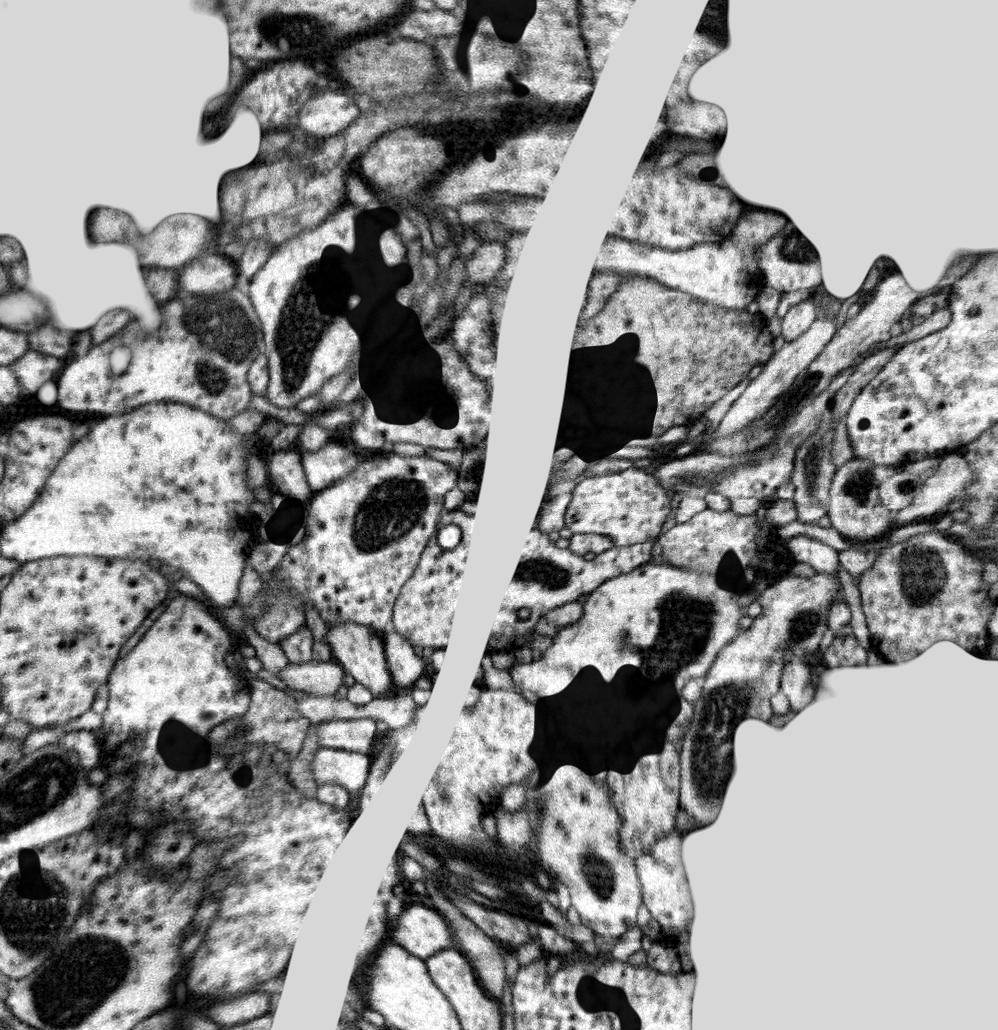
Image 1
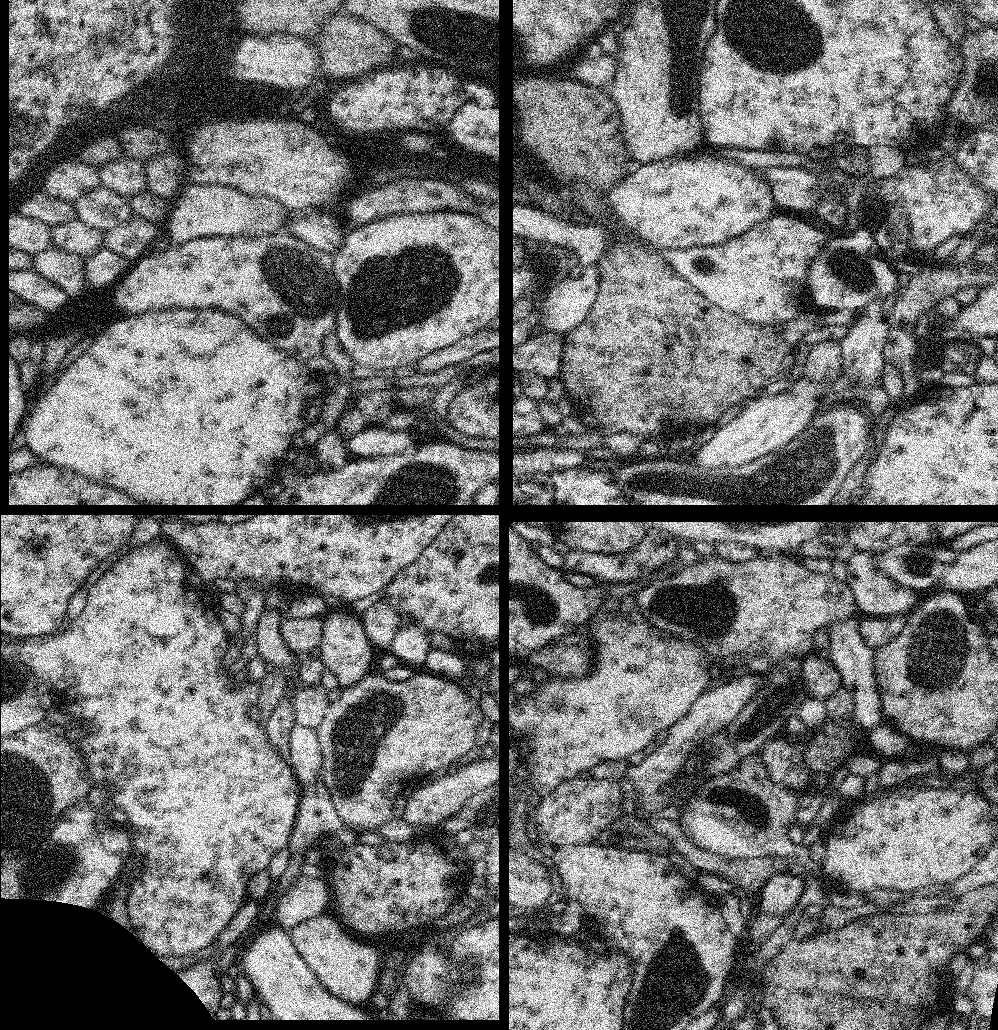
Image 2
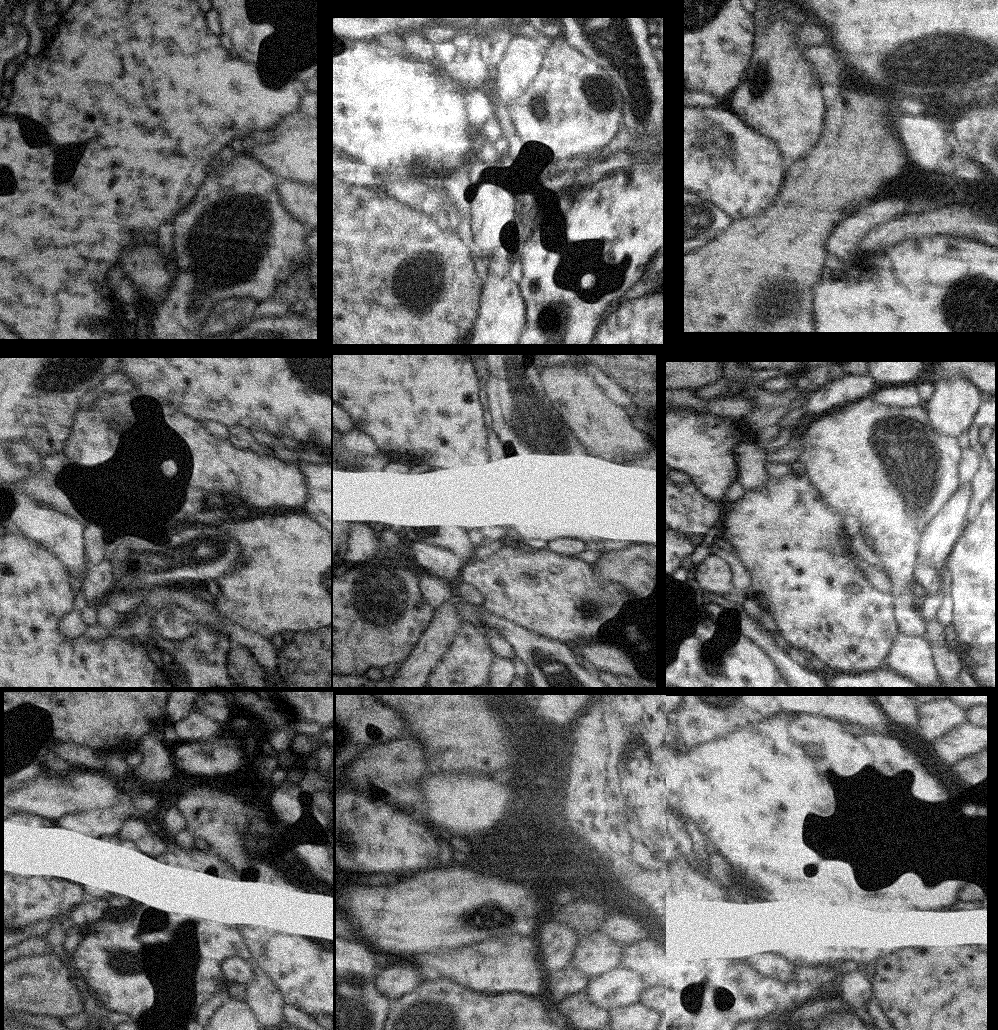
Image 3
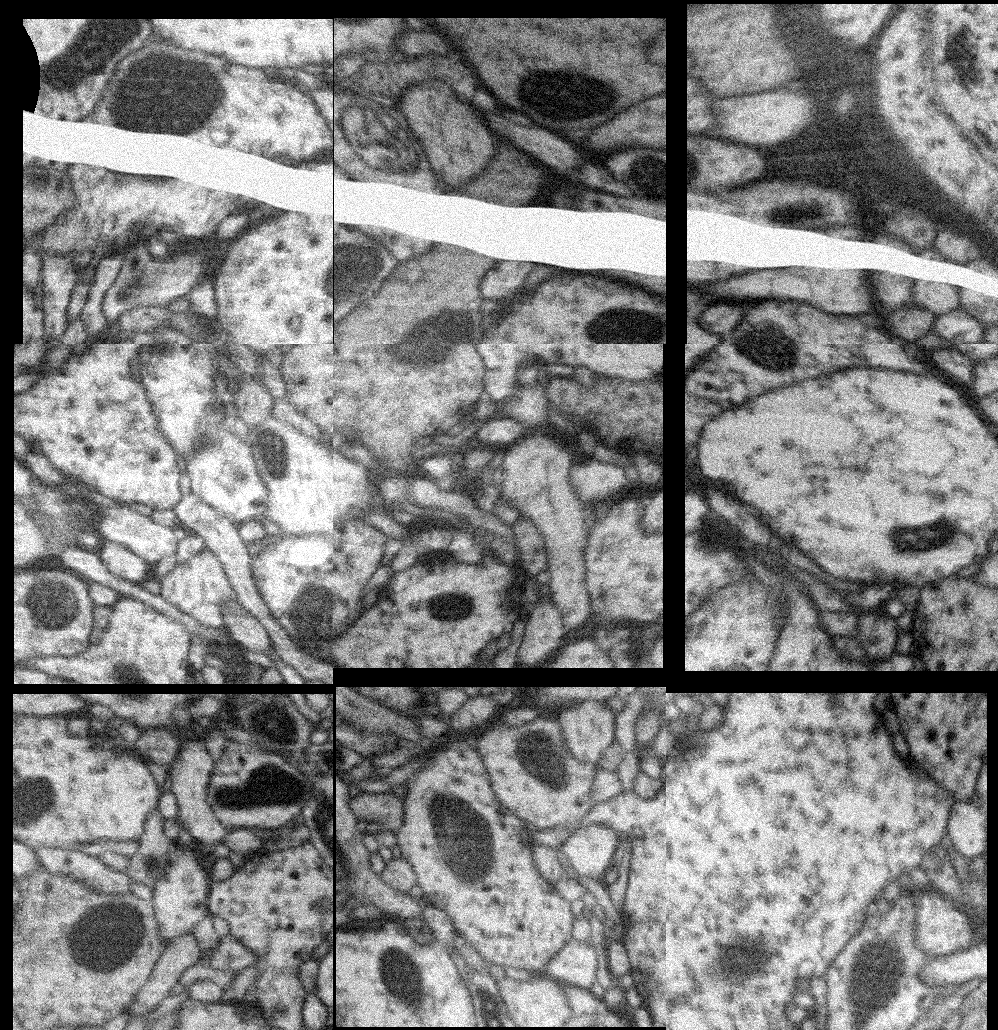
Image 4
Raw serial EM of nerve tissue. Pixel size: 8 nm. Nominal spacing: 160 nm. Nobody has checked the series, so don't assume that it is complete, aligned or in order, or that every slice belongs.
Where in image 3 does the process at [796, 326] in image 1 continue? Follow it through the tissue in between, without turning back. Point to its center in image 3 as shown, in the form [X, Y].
[245, 671]

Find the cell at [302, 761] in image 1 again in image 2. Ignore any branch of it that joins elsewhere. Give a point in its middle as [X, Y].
[274, 685]

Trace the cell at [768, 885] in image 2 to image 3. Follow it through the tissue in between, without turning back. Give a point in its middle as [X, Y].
[493, 204]

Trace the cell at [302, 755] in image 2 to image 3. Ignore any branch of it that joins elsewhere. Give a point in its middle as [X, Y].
[940, 539]

